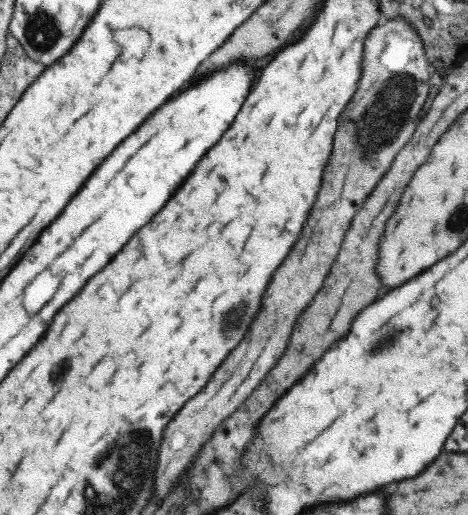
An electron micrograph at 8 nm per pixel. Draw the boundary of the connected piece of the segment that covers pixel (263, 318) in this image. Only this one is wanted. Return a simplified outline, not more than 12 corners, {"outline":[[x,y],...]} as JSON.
{"outline":[[403,16],[363,42],[321,185],[252,326],[164,427],[162,499],[284,352],[428,94]]}

